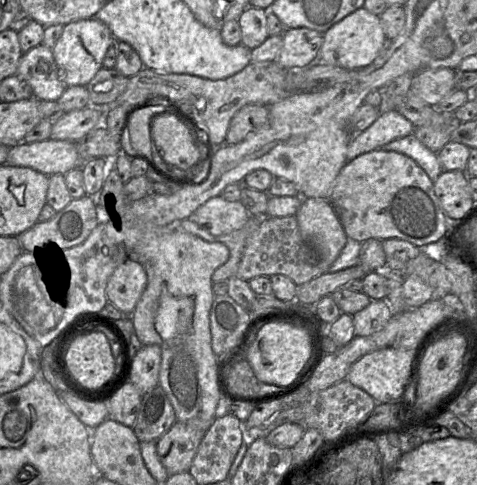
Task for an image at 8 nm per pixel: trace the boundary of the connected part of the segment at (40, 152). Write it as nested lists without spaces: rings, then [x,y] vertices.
[[[55,139],[20,142],[10,147],[5,164],[28,167],[47,176],[65,175],[81,167],[76,142]]]

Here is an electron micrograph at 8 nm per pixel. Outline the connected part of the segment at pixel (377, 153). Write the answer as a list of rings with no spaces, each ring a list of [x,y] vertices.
[[[376,149],[348,161],[329,190],[333,206],[348,238],[360,243],[370,238],[398,238],[418,247],[443,240],[451,221],[443,211],[434,192],[434,182],[412,158],[395,151]]]

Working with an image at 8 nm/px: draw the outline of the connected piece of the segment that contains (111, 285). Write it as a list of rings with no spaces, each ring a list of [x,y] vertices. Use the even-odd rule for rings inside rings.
[[[127,259],[111,275],[106,286],[108,302],[124,315],[131,315],[147,285],[143,266]]]

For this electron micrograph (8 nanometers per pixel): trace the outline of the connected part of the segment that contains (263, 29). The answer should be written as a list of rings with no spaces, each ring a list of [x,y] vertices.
[[[247,7],[239,16],[241,44],[252,50],[260,46],[268,37],[268,10]]]

